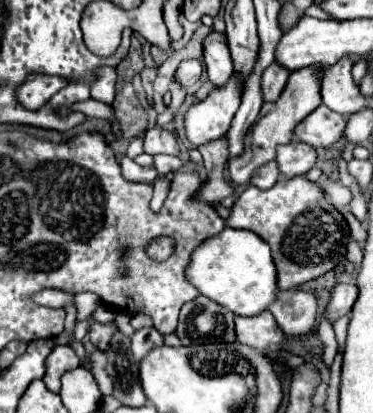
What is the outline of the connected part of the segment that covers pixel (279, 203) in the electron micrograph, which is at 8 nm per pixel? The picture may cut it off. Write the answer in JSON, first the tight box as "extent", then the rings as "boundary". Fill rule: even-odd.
{"extent":[227,176,349,290],"boundary":[[[305,176],[281,178],[271,190],[249,186],[233,204],[227,226],[251,230],[269,246],[277,264],[279,288],[291,290],[327,274],[345,260],[349,224],[325,198],[325,192]]]}

